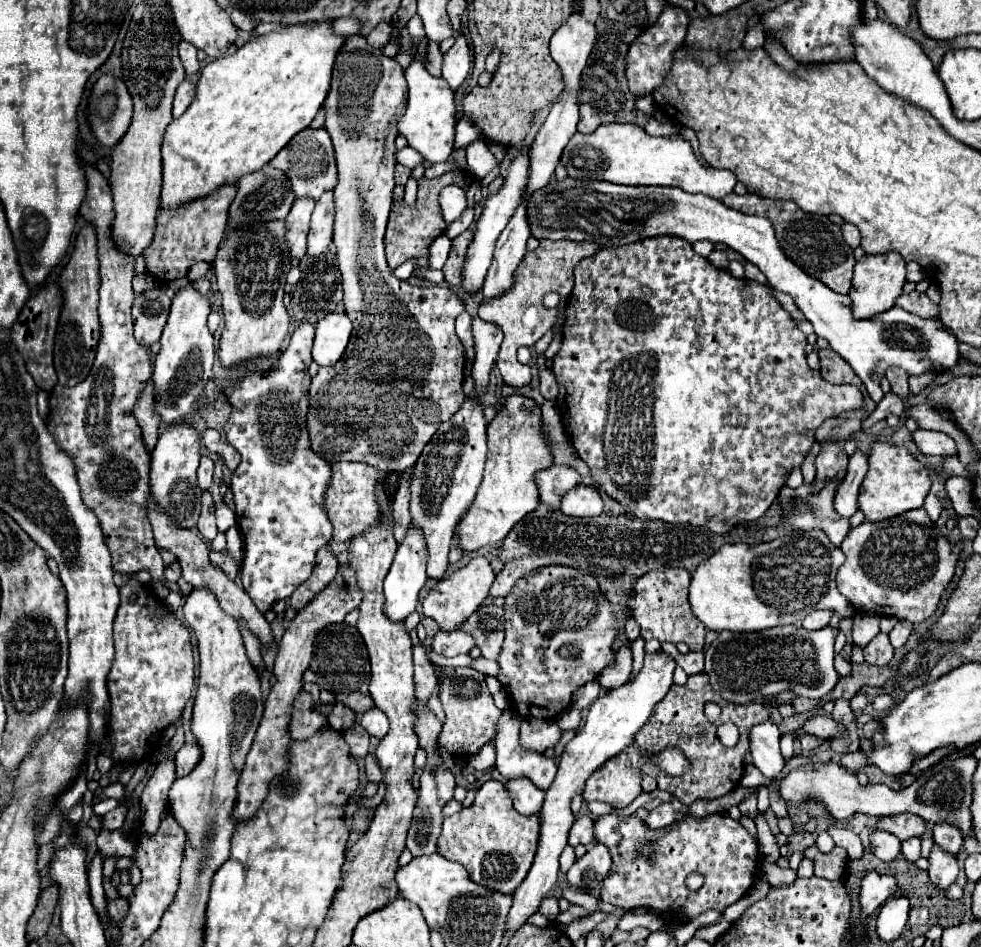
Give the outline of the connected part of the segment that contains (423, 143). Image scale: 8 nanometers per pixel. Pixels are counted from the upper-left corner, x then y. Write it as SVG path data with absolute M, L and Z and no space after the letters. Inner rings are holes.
M413 59L409 69L405 69L405 77L409 83L409 101L405 115L397 121L399 133L407 137L409 147L419 151L425 161L441 163L451 155L455 145L455 93L445 79L437 79L423 67L421 59Z

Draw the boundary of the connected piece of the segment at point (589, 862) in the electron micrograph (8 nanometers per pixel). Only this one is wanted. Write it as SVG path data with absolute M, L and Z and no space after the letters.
M597 843L581 859L573 863L573 867L567 873L567 879L575 889L597 891L601 887L601 881L607 877L609 869L611 869L609 851L605 849L605 845Z

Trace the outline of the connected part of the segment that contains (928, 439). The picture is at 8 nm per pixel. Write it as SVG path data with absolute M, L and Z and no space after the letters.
M919 429L913 433L913 441L917 443L917 447L921 449L921 453L925 455L957 455L957 445L955 441L939 431L925 431Z

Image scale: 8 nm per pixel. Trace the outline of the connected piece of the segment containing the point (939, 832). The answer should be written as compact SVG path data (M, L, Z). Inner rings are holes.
M935 823L933 825L933 839L935 839L937 845L941 845L945 851L949 851L953 855L963 845L961 833L957 831L955 825L949 825L949 823Z

